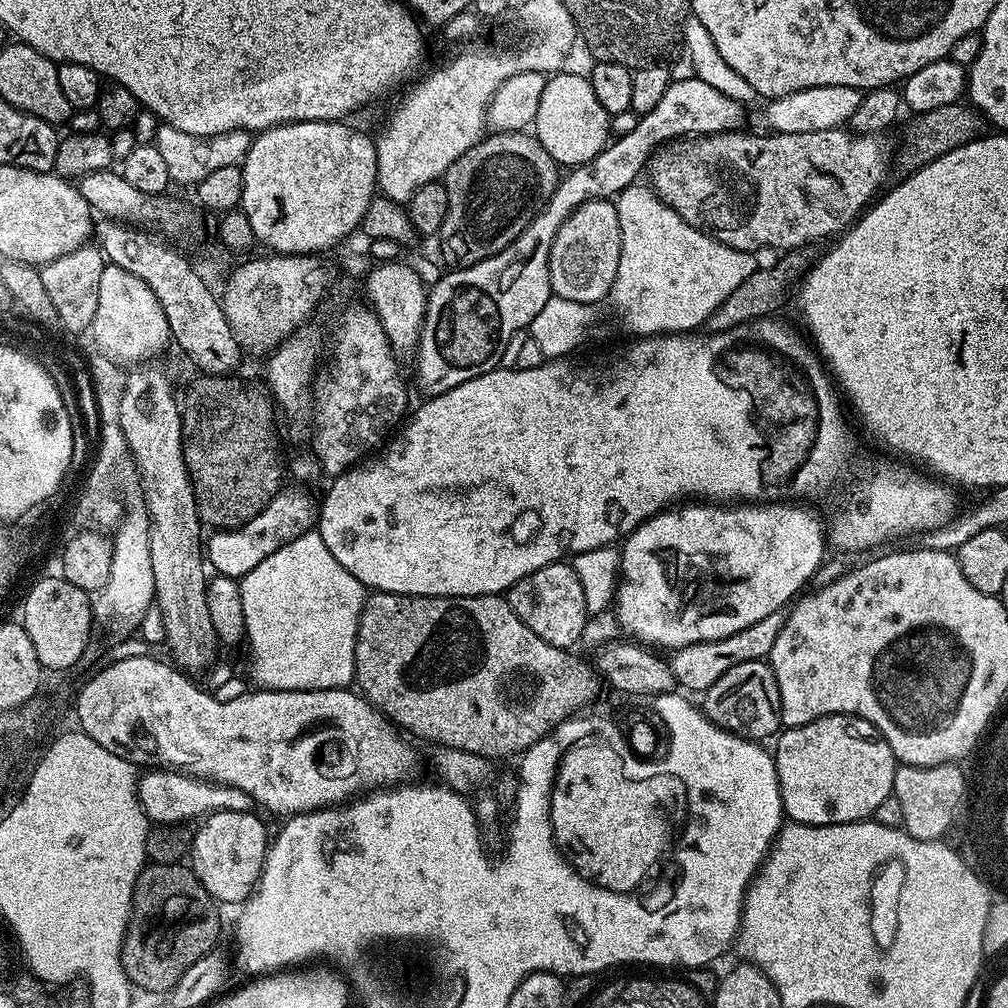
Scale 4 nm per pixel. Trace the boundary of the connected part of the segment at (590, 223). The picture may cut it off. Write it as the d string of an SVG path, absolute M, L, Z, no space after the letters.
M611 199L588 200L582 206L575 208L562 222L554 242L550 246L550 282L552 291L557 296L570 302L599 305L600 299L607 297L614 286L614 278L618 274L618 258L622 250L622 230L618 226L618 210Z

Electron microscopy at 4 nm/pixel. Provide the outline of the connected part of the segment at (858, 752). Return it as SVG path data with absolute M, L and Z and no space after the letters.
M820 716L817 720L806 722L802 726L784 728L775 737L774 759L776 762L776 773L778 774L778 786L780 787L780 797L784 807L785 817L789 821L798 824L853 824L855 820L867 820L878 810L882 798L892 795L894 786L894 774L898 767L896 755L890 750L890 746L881 738L879 730L870 722L866 722L857 716Z

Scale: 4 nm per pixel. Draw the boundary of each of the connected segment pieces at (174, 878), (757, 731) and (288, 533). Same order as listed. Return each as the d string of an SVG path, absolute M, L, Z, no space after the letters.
M149 863L140 871L136 879L136 888L132 892L132 913L128 919L128 928L124 934L124 945L120 951L120 961L124 973L137 989L171 993L172 987L208 952L217 947L216 939L220 936L220 916L216 913L217 901L198 882L191 867L183 863Z
M764 660L738 662L734 666L730 666L730 670L726 670L726 674L722 674L722 678L718 678L714 682L714 686L710 686L703 692L702 700L704 700L702 711L708 717L709 722L718 728L724 728L726 731L732 732L735 736L742 736L746 740L764 742L767 736L769 738L775 737L781 731L778 682L772 673L771 663Z
M281 487L279 494L242 527L216 530L211 533L213 536L209 540L207 537L206 560L215 575L239 581L241 577L250 574L264 558L317 527L317 501L312 501L311 494L300 488L288 487Z

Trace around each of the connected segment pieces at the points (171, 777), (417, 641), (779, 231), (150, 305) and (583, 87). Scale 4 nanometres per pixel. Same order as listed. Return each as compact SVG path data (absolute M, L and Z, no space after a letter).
M148 770L148 772L139 777L140 786L140 805L144 807L149 821L156 826L167 826L170 824L181 824L190 822L194 816L199 818L207 817L213 812L250 812L253 811L254 801L250 794L246 794L237 788L226 788L215 782L209 782L203 778L197 778L191 774L185 774L180 770Z
M373 591L371 595L364 601L364 608L361 610L360 621L357 624L357 638L356 638L356 671L354 684L361 696L377 708L383 716L387 716L392 721L397 729L403 730L409 737L417 736L420 740L429 740L432 744L440 744L441 749L453 748L454 750L466 750L470 754L478 754L479 756L487 756L489 758L497 758L496 756L516 756L528 751L530 746L534 746L542 739L553 732L564 720L570 720L577 715L596 695L600 692L600 684L602 688L602 677L595 667L592 668L584 660L579 660L575 656L575 651L567 648L559 648L558 646L550 646L550 642L546 642L542 638L538 638L538 634L534 634L534 630L530 630L530 626L526 626L526 622L522 622L518 618L518 614L514 614L514 610L509 606L507 599L503 595L493 594L490 596L403 596L402 594L394 594L393 592L377 592Z
M844 128L818 130L814 134L772 132L767 135L751 136L748 130L741 130L739 132L719 132L713 136L679 138L671 141L667 146L661 147L650 160L650 173L652 172L650 184L656 193L656 197L668 208L674 209L683 220L690 222L690 226L694 226L700 232L707 232L718 242L736 248L739 252L756 254L759 253L759 248L798 250L804 246L802 244L806 243L807 240L820 240L823 236L832 235L832 237L835 237L841 230L847 229L869 207L870 201L877 195L876 187L884 180L884 156L880 153L879 146L876 145L877 137L875 135L853 135L851 131Z
M105 263L102 282L98 282L98 314L91 326L98 350L121 366L144 366L160 352L160 340L172 340L166 314L154 298L154 290L130 270Z
M572 74L551 75L542 90L532 125L539 144L557 165L569 168L593 160L611 137L611 116L594 95L588 78Z

